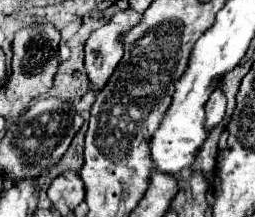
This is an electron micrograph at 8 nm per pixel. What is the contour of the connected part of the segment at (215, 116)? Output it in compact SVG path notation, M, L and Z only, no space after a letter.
M216 89L210 95L210 99L208 99L204 109L206 109L204 127L206 127L206 131L212 131L224 119L224 111L226 111L226 97L224 97L224 93L220 89Z

